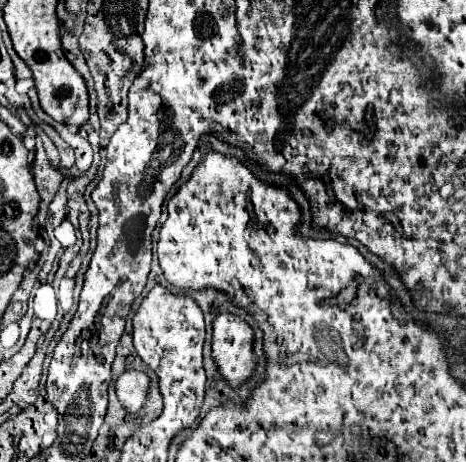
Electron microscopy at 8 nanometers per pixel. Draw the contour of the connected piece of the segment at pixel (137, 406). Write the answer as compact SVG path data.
M125 372L117 382L115 390L119 402L130 414L137 414L144 406L149 389L149 378L143 372Z

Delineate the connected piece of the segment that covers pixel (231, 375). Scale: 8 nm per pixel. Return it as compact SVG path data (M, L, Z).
M219 314L213 322L213 358L231 386L251 376L255 358L251 354L253 330L233 314Z

